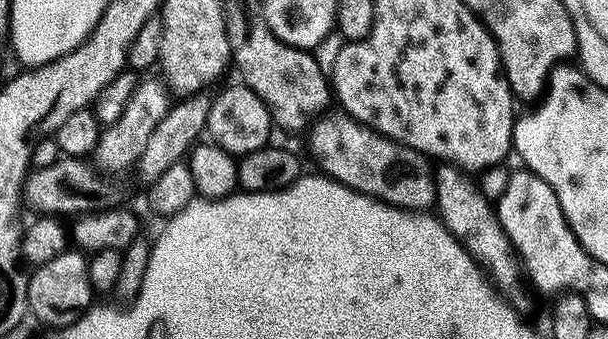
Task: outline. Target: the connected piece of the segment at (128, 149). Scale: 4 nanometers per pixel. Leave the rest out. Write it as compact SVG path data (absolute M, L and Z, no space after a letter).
M148 77L145 81L144 78L137 80L134 95L130 95L130 103L126 103L122 116L113 125L103 126L94 150L94 158L96 157L94 165L105 174L120 175L123 169L131 170L142 155L142 151L145 150L146 143L149 142L150 135L154 132L154 127L161 123L169 111L168 86L163 80L153 77Z

